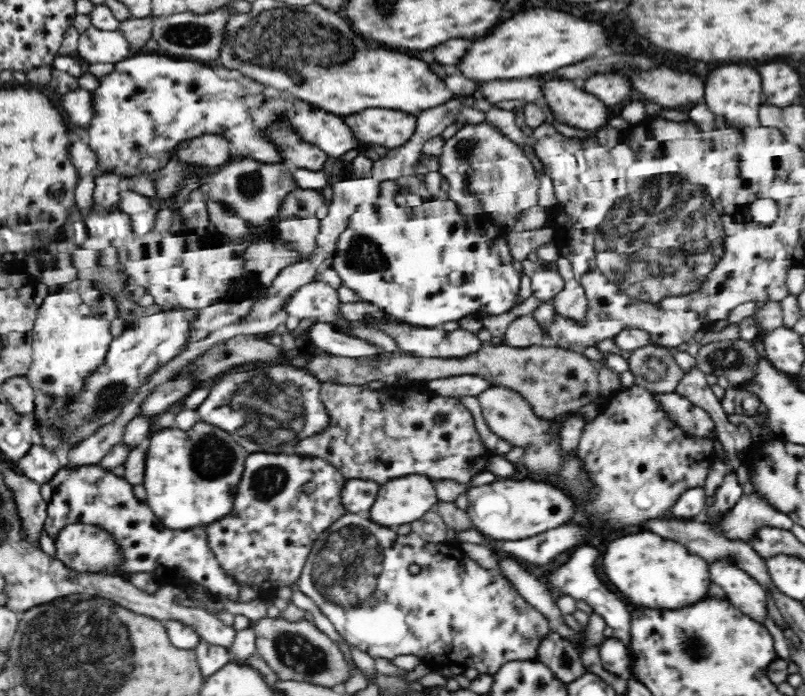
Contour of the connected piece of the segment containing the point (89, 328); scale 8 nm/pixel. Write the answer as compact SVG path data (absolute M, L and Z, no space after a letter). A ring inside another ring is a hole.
M80 278L48 294L38 307L33 324L33 358L25 377L34 391L32 415L36 426L52 427L52 433L62 441L62 448L57 449L62 457L77 445L68 441L65 416L73 398L86 386L86 380L103 365L113 339L110 323L116 317L117 305L113 295L98 290L92 281Z

